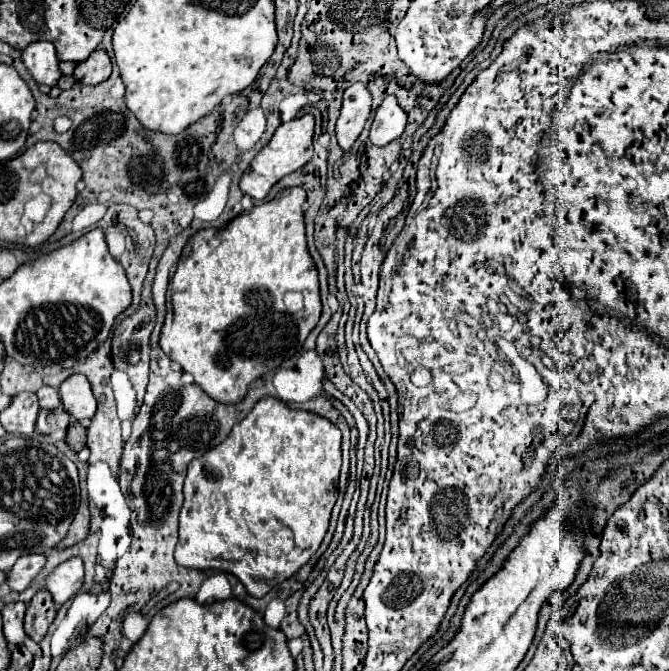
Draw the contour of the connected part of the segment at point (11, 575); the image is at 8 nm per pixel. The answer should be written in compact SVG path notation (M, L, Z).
M36 553L36 555L22 555L14 563L14 567L8 571L6 583L10 585L12 591L18 591L18 593L24 591L32 583L34 575L38 575L38 571L44 567L44 563L46 563L46 557L40 555L40 553Z

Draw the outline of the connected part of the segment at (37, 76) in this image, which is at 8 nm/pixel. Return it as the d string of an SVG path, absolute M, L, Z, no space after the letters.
M50 41L30 43L22 51L22 61L36 83L54 87L58 83L58 79L62 77L62 73L58 69L58 57L56 57L54 45Z

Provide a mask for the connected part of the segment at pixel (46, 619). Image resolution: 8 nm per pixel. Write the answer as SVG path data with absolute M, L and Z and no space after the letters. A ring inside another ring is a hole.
M46 589L38 591L38 595L34 595L26 607L26 617L24 617L26 635L32 637L36 643L40 643L54 617L56 617L56 605L52 601L52 595Z

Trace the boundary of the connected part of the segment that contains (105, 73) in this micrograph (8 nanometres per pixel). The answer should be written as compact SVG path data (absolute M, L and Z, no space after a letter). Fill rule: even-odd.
M96 49L86 61L78 63L72 77L84 85L98 85L110 77L112 65L106 51Z

